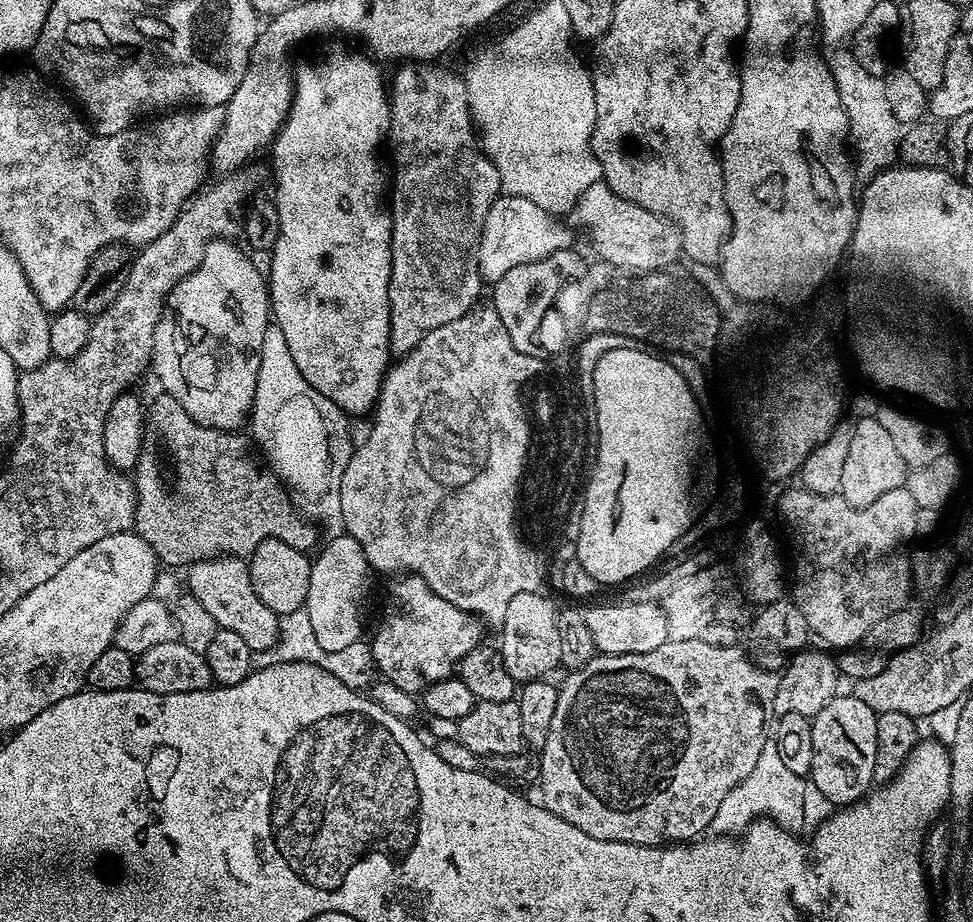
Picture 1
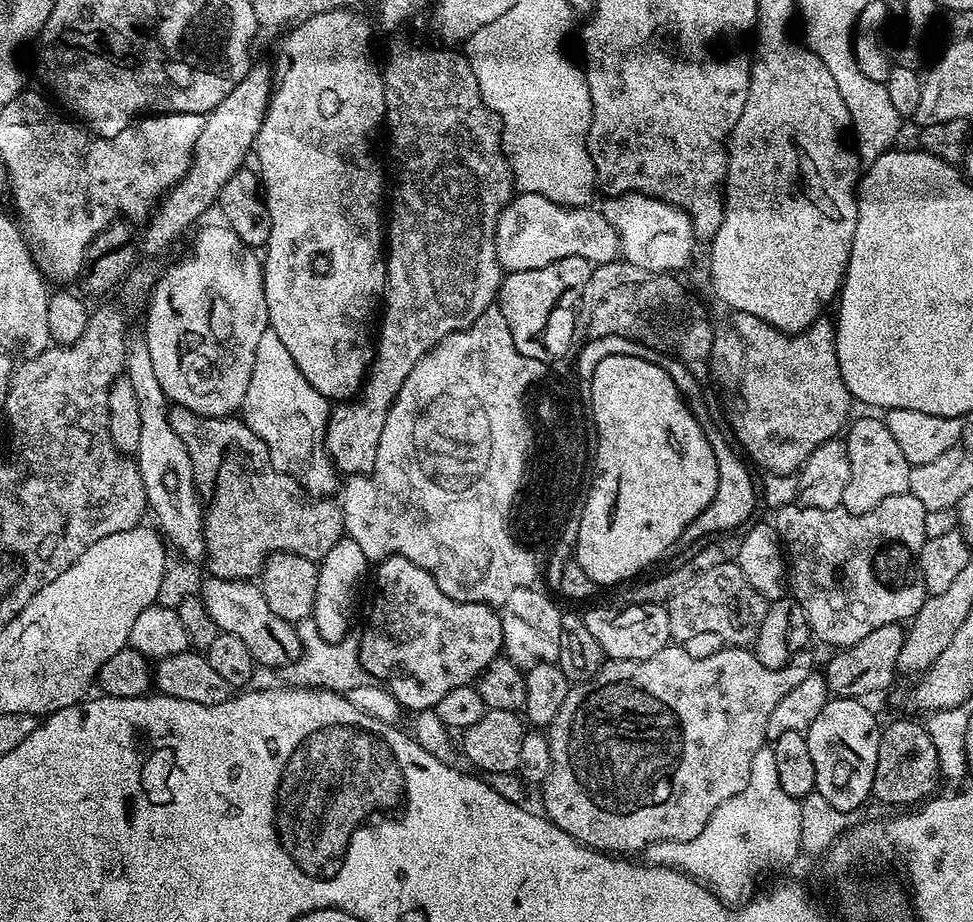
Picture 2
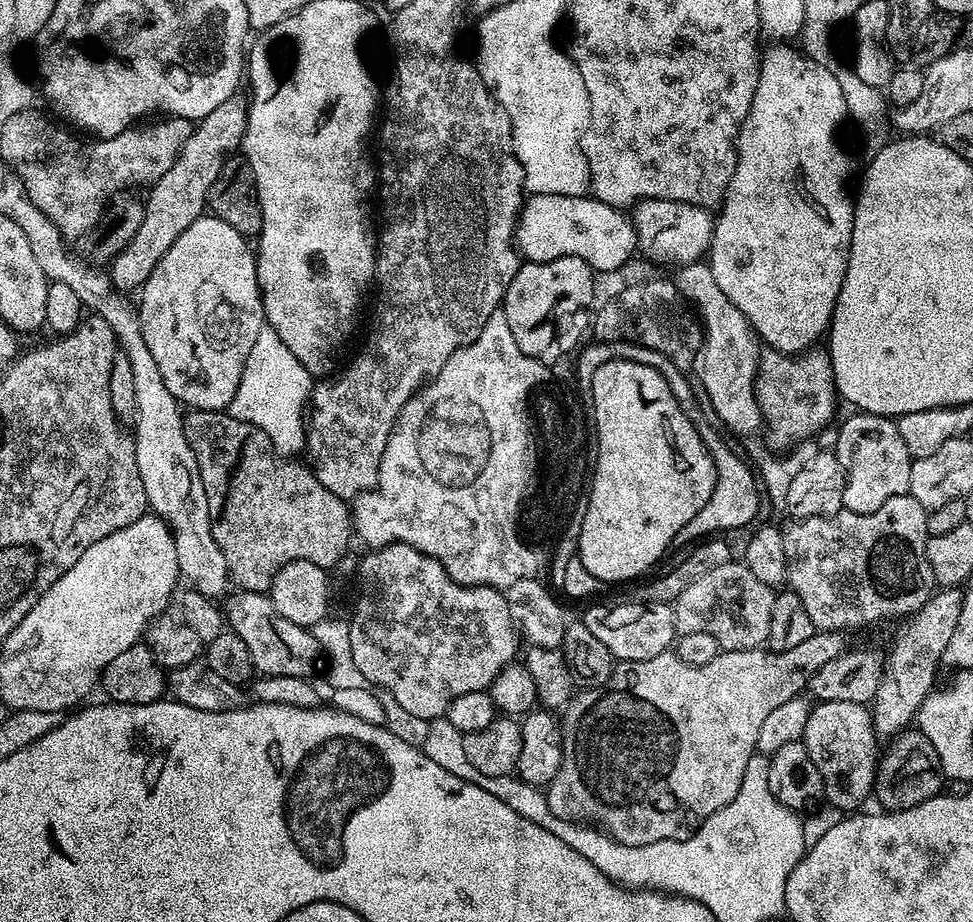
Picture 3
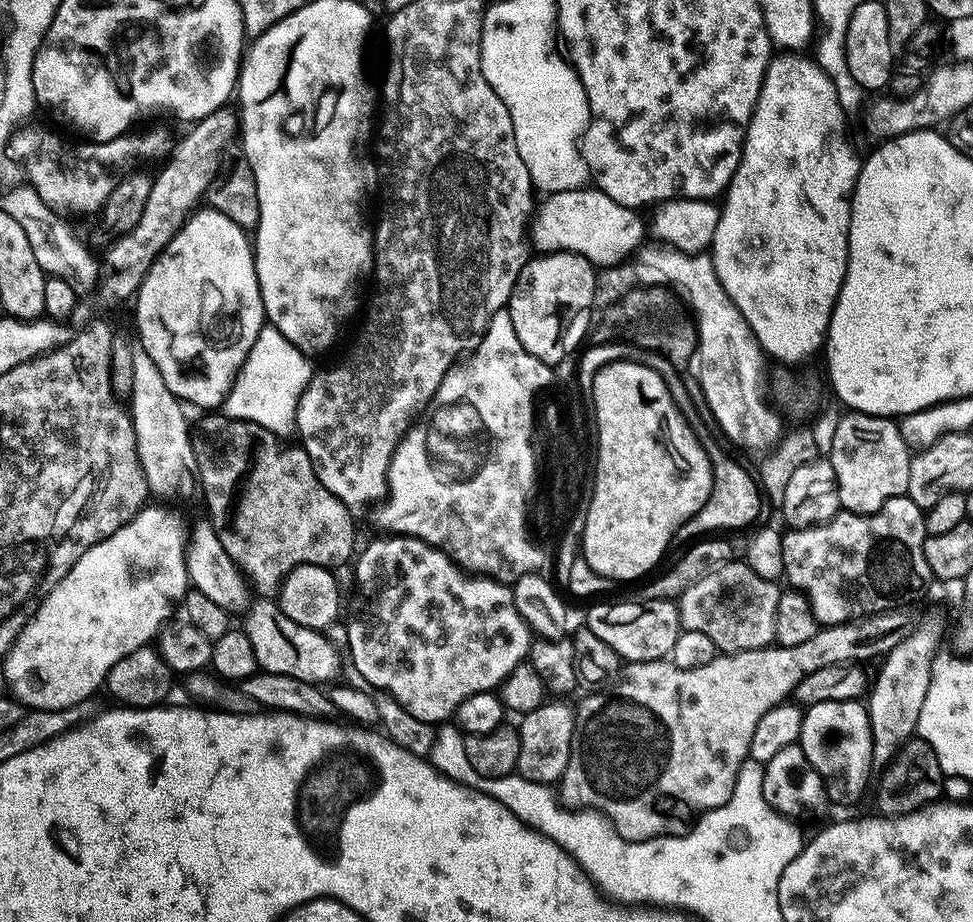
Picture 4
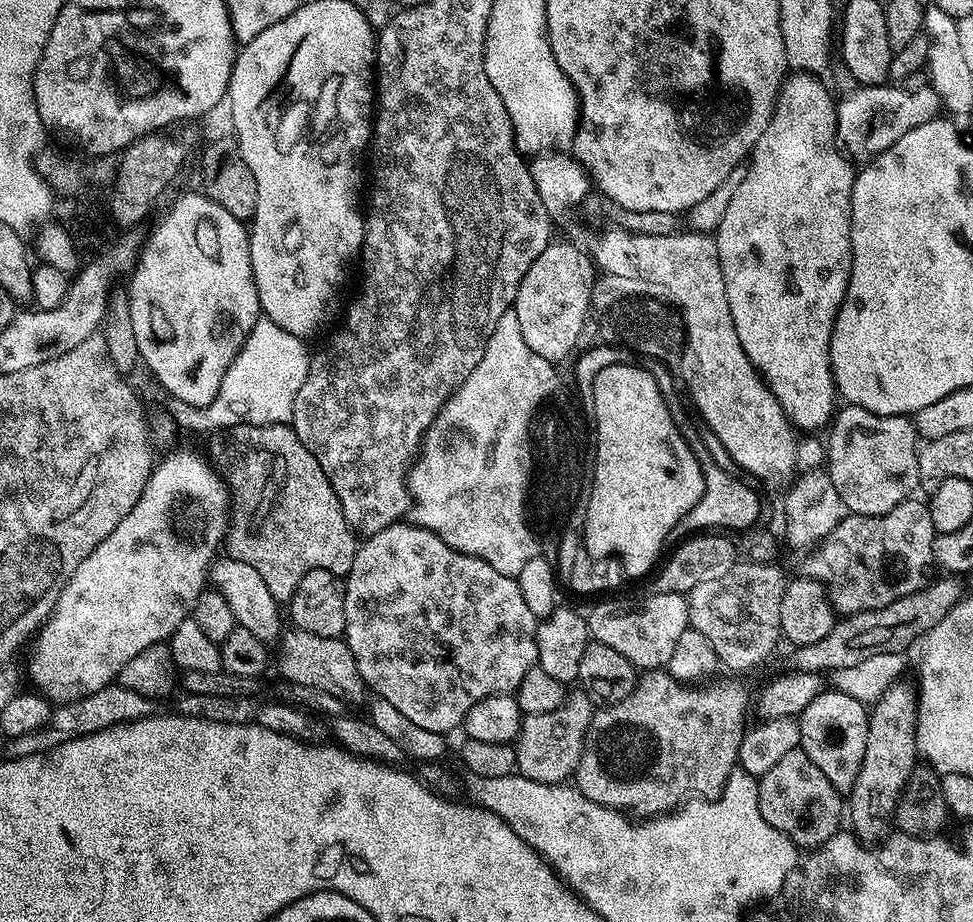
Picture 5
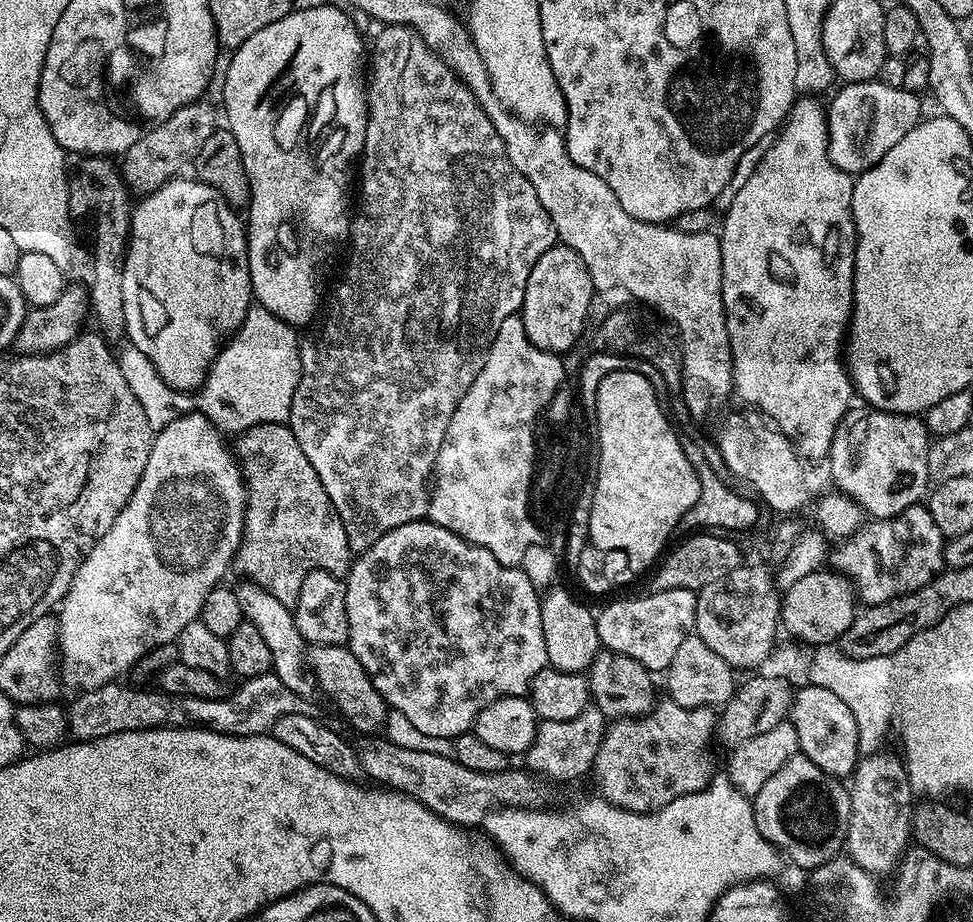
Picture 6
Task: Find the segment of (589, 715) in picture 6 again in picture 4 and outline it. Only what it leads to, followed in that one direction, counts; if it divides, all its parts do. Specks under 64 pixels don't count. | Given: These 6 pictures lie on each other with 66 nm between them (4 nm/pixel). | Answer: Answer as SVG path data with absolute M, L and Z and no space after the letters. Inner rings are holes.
M564 700L547 701L530 712L523 713L519 719L519 754L516 763L517 775L527 781L551 785L557 783L569 764L572 743L575 740L575 709L569 707Z

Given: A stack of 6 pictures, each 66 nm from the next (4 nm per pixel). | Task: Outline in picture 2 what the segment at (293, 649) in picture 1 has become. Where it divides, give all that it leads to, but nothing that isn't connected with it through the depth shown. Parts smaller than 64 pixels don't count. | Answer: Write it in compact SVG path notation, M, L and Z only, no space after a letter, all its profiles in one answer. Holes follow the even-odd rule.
M311 617L300 620L295 625L301 643L301 656L298 662L284 665L278 670L281 683L289 687L321 687L325 691L346 694L354 688L372 684L372 675L362 666L360 654L360 635L349 631L341 640L326 640L318 633L317 624Z

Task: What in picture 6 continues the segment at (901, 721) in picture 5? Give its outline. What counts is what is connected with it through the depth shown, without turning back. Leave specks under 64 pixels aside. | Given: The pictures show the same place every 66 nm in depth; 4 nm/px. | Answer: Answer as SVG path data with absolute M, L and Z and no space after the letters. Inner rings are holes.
M880 750L861 757L848 786L851 816L845 851L856 865L875 876L893 873L901 856L907 851L911 841L914 807L912 784L903 759L899 755L883 752Z

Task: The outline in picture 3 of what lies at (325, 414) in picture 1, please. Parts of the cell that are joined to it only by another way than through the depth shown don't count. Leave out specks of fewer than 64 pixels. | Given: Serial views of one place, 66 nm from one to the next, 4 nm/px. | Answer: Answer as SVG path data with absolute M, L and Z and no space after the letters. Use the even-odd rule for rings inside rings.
M266 326L260 332L258 342L254 342L250 358L246 358L240 385L230 405L230 415L261 428L281 457L299 457L299 452L303 453L306 448L306 409L312 399L313 387L312 373L290 354L286 342L278 338L275 330Z

